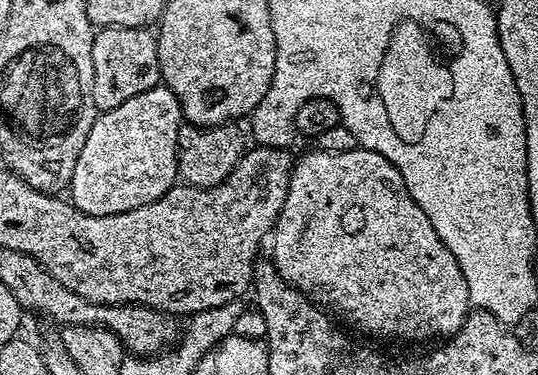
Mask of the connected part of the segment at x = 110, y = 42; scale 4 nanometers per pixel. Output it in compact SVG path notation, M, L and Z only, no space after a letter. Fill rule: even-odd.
M149 27L98 28L93 35L91 63L93 98L98 111L119 107L119 103L127 103L127 99L135 99L135 95L143 95L143 91L151 91L162 84L157 35Z

